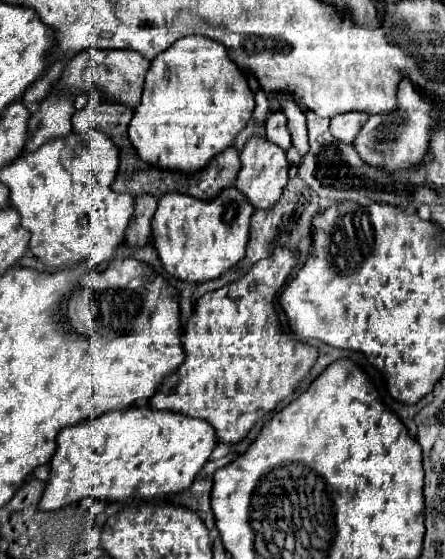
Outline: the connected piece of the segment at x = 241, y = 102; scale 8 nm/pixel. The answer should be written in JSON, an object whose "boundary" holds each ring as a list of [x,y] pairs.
{"boundary":[[[184,36],[168,50],[158,54],[146,72],[142,102],[136,106],[128,124],[128,138],[138,156],[152,168],[194,174],[232,144],[236,134],[250,122],[254,110],[254,94],[240,68],[228,58],[220,42],[204,36]]]}

